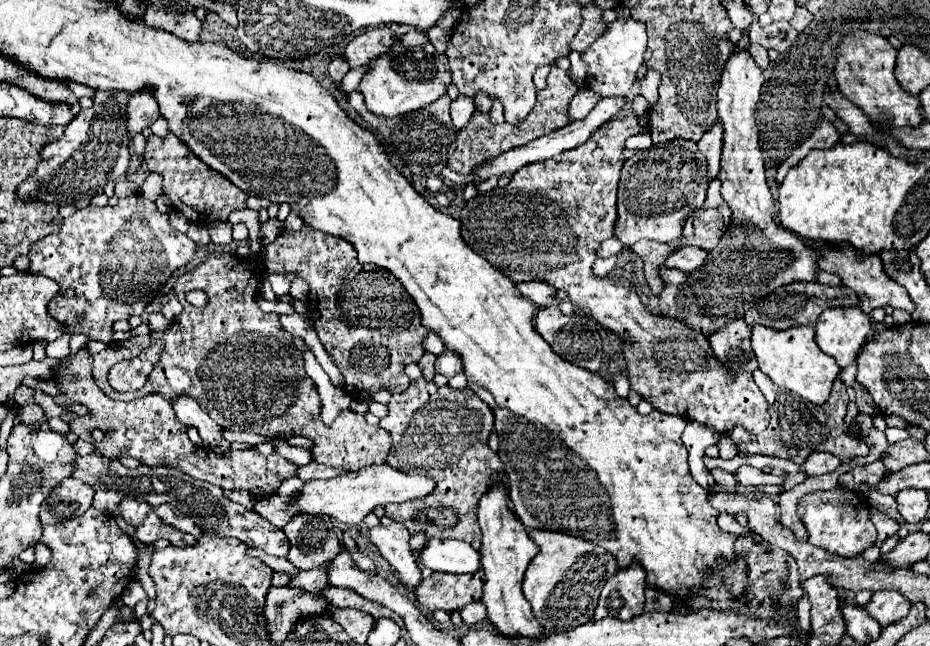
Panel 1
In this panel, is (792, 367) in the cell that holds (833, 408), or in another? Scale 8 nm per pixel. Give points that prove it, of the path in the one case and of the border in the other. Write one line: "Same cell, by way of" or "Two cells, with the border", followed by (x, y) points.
Two cells, with the border (758, 369), (780, 387), (795, 392), (803, 400), (820, 405), (829, 399), (833, 382), (838, 377)

